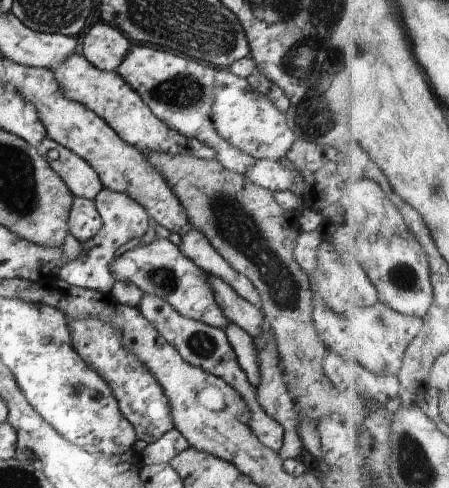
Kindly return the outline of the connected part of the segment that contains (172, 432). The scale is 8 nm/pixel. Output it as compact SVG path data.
M172 427L164 436L160 437L160 440L148 443L141 450L140 455L143 464L170 463L179 452L188 447L190 447L188 440L176 427Z

